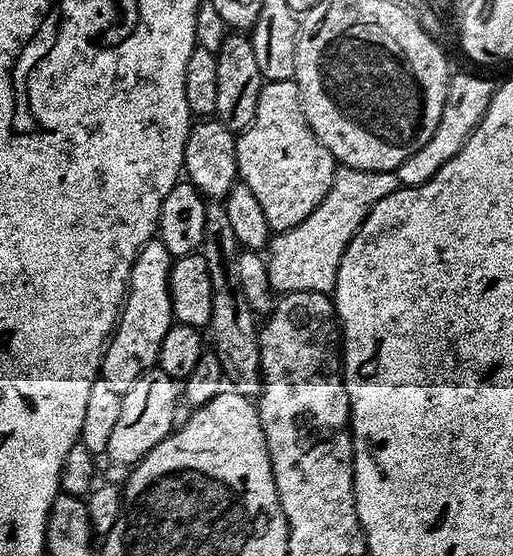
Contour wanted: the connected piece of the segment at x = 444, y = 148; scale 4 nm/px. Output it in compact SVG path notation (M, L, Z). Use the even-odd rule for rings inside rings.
M455 73L451 77L444 100L444 112L440 112L440 124L436 124L432 140L428 140L424 148L412 152L412 156L408 156L408 160L404 160L404 164L398 166L396 173L399 187L424 184L432 176L436 176L436 172L444 168L444 164L448 164L448 160L452 160L452 156L456 156L460 148L464 148L468 136L478 127L484 112L490 110L490 101L495 89L495 83L490 83L478 74Z

